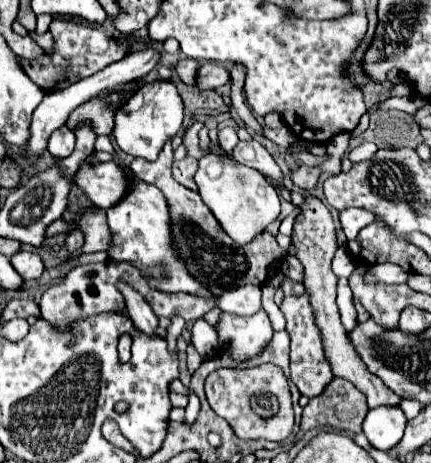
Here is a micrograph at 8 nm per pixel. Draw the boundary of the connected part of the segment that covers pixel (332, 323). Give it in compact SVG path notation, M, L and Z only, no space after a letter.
M306 197L306 203L302 205L302 215L294 223L292 241L296 245L296 257L304 265L304 285L306 285L306 291L310 293L312 307L316 311L316 325L322 331L324 349L326 349L328 361L332 363L334 375L336 377L344 377L350 383L354 383L368 397L368 407L370 409L376 409L380 405L398 407L402 399L394 391L384 387L384 383L380 383L380 379L376 379L376 375L368 373L368 369L360 363L352 343L348 343L346 329L340 323L340 313L338 313L338 307L336 307L336 275L330 269L332 257L334 257L334 253L338 249L338 243L336 243L332 215L330 215L330 211L326 209L326 205L320 199Z

